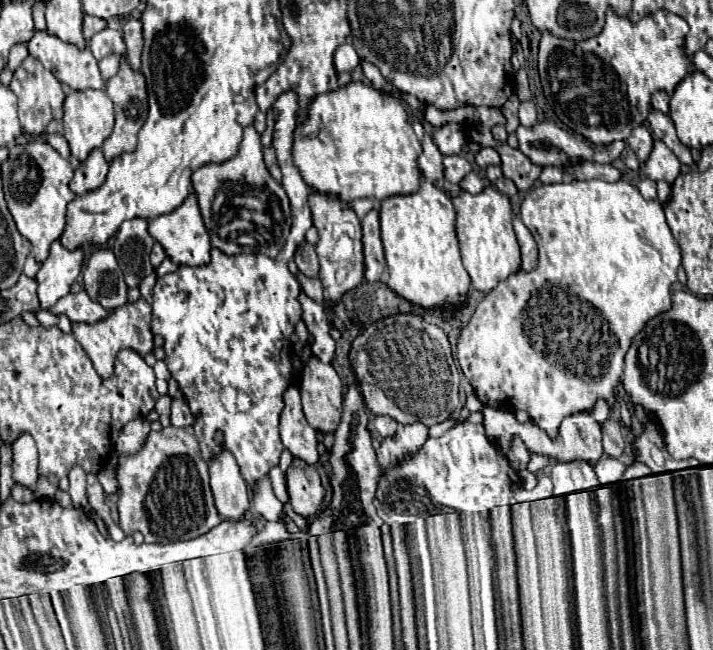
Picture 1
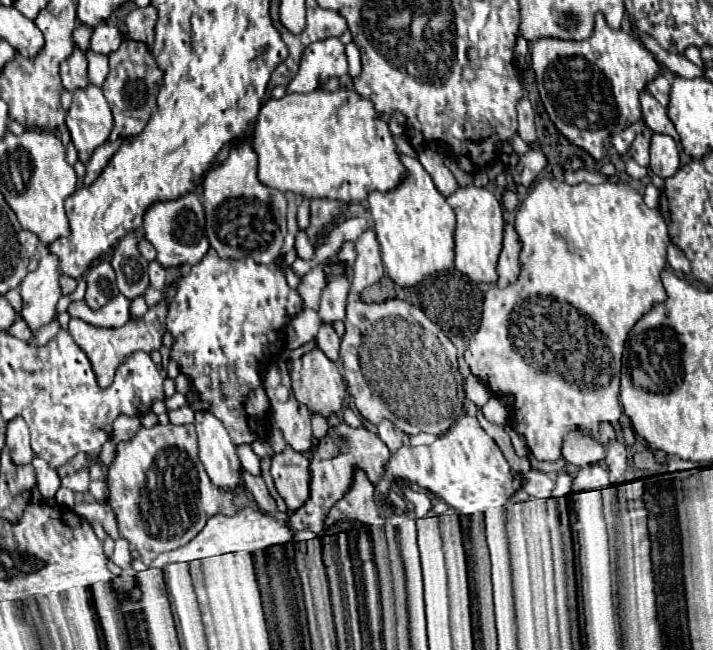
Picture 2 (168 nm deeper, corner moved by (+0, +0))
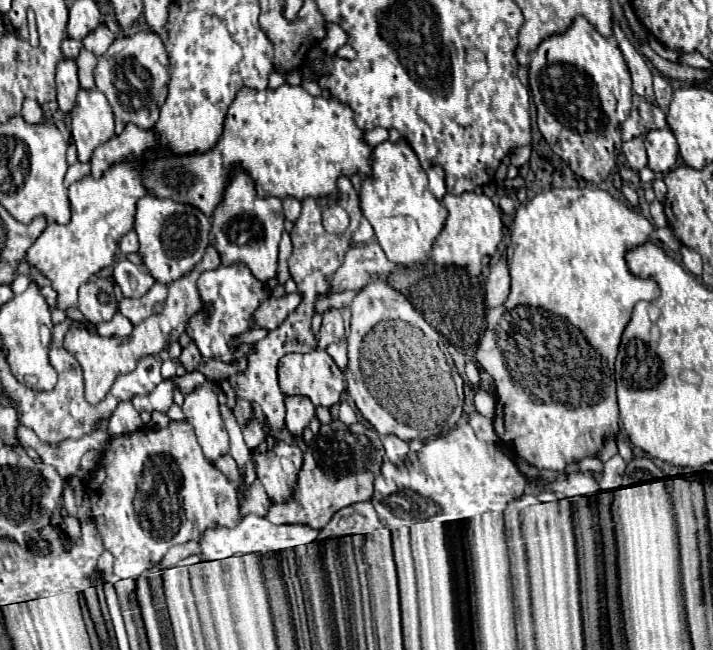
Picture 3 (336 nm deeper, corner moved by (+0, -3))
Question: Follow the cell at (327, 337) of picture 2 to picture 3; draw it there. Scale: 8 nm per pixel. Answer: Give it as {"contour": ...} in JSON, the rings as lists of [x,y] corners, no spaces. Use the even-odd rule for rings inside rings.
{"contour":[[[342,339],[340,343],[332,343],[326,351],[336,361],[336,365],[340,367],[340,371],[346,371],[346,363],[348,363],[348,357],[346,357],[346,341]]]}

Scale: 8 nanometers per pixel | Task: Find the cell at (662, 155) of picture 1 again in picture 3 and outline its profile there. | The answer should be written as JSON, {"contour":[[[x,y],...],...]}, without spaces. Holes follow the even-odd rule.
{"contour":[[[652,129],[646,135],[646,149],[648,149],[648,167],[654,173],[666,175],[678,159],[678,143],[670,129]]]}

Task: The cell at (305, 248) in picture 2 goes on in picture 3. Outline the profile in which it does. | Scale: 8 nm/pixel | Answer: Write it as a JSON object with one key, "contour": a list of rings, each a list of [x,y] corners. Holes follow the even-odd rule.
{"contour":[[[286,197],[282,203],[284,203],[284,215],[286,215],[286,219],[290,219],[294,223],[298,219],[298,215],[300,215],[300,201],[292,199],[292,197]]]}

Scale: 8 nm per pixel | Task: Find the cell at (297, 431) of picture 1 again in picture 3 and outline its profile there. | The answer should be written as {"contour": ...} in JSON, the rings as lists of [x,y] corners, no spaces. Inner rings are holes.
{"contour":[[[286,397],[286,427],[292,435],[300,437],[304,427],[308,427],[310,419],[314,417],[314,405],[308,397]]]}

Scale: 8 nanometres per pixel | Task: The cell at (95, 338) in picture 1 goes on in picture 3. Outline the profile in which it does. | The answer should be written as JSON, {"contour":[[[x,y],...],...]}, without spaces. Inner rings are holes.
{"contour":[[[214,245],[208,247],[208,251],[204,253],[204,259],[188,273],[184,275],[184,279],[178,279],[176,283],[172,283],[168,287],[168,299],[164,303],[164,311],[160,315],[150,315],[148,319],[144,319],[140,325],[134,327],[134,331],[128,335],[128,339],[116,339],[116,337],[100,337],[100,335],[92,335],[84,329],[70,329],[64,335],[64,343],[62,347],[80,363],[82,373],[84,373],[84,383],[86,383],[86,401],[90,405],[98,405],[106,393],[110,391],[112,383],[116,381],[118,375],[130,373],[136,369],[136,363],[146,357],[146,355],[156,355],[160,353],[164,347],[168,347],[170,343],[178,341],[178,337],[186,331],[186,325],[190,321],[190,317],[194,317],[196,313],[202,311],[204,303],[200,299],[196,281],[198,277],[208,271],[208,269],[216,269],[220,265],[220,255],[216,251]]]}

